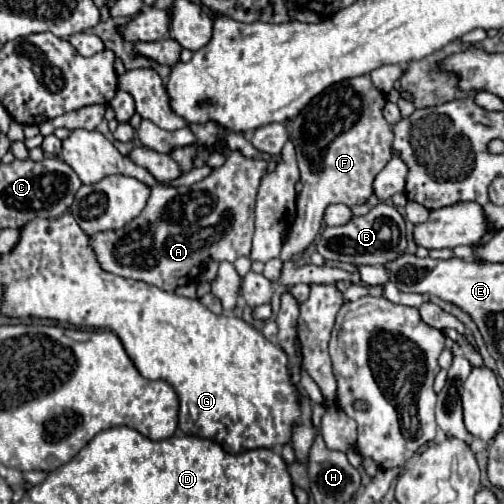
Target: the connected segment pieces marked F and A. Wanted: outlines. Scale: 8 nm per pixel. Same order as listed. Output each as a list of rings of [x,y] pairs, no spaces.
[[[361,75],[349,79],[349,85],[331,85],[287,123],[295,141],[303,191],[297,199],[297,219],[291,225],[291,237],[279,255],[281,261],[297,259],[315,241],[327,205],[361,205],[373,195],[377,173],[393,157],[393,129],[383,117],[385,103],[385,95],[373,85],[369,75]]]
[[[231,151],[223,167],[213,169],[209,177],[205,177],[199,183],[193,183],[191,187],[173,187],[157,181],[151,187],[151,197],[139,217],[135,217],[131,223],[127,223],[121,229],[99,231],[89,235],[89,247],[95,251],[95,257],[103,271],[127,279],[145,281],[167,293],[173,293],[179,285],[193,283],[197,275],[205,271],[207,261],[217,259],[217,261],[233,263],[237,257],[249,255],[253,221],[255,221],[255,213],[253,213],[255,195],[265,175],[265,167],[267,163],[261,159],[259,161],[245,159],[241,153]]]

